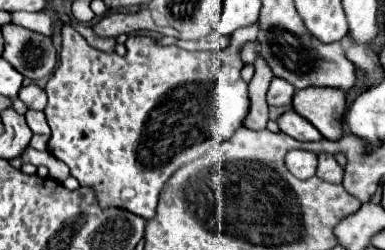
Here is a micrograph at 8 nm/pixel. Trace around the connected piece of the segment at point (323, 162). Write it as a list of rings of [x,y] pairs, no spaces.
[[[321,153],[319,155],[319,167],[317,167],[317,177],[323,181],[329,181],[333,185],[341,185],[343,183],[343,167],[337,165],[333,155]]]

